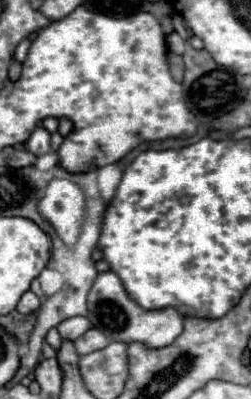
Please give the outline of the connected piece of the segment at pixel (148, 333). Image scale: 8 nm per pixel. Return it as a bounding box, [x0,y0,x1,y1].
[87,270,183,348]

